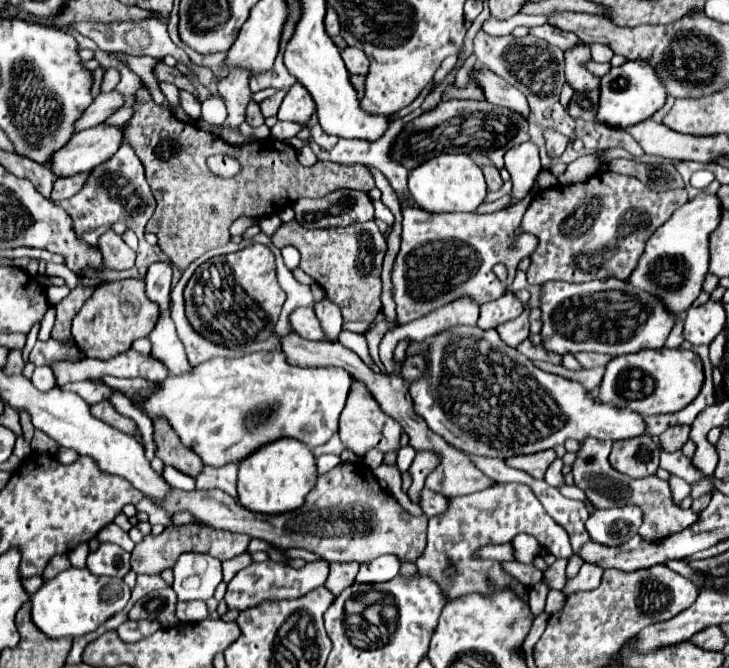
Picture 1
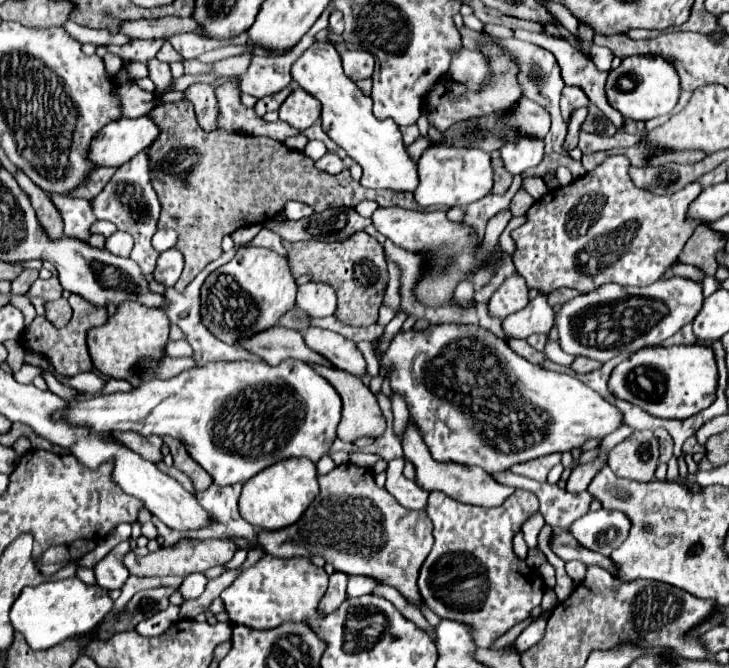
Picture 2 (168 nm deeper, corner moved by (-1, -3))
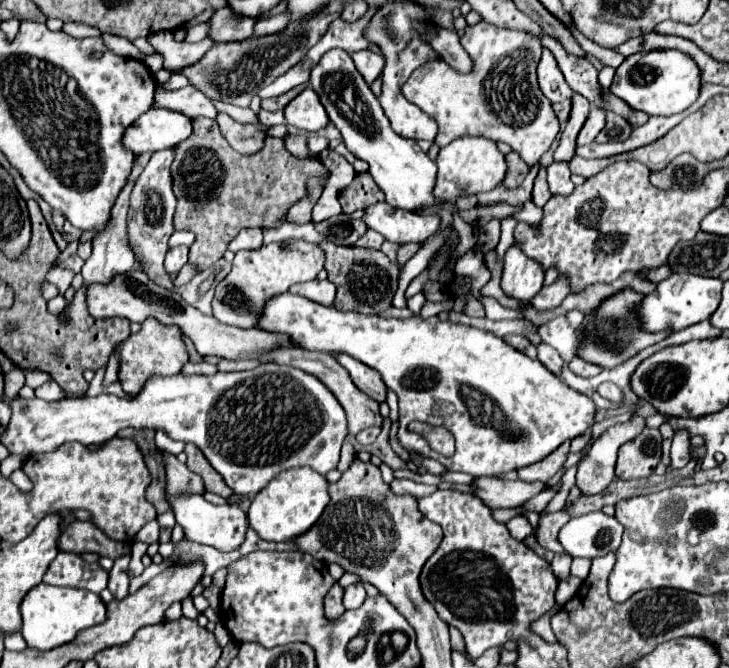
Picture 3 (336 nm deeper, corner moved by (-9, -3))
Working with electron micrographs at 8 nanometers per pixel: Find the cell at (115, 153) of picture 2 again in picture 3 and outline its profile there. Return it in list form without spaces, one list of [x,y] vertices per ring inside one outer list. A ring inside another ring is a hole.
[[[151,108],[131,128],[127,128],[123,144],[131,148],[135,156],[143,152],[157,152],[163,148],[175,148],[187,140],[193,132],[191,118],[169,108]]]

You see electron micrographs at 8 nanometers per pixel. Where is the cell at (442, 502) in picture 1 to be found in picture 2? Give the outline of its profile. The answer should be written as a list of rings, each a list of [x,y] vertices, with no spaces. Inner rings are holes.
[[[393,458],[387,466],[387,484],[385,488],[397,498],[397,502],[409,510],[425,510],[429,492],[419,488],[413,480],[407,480],[403,476],[405,458]]]

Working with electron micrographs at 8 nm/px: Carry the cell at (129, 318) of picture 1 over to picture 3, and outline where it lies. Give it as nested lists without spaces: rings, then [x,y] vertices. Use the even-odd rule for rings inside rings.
[[[145,320],[141,332],[131,334],[127,340],[117,344],[115,350],[121,354],[119,382],[121,382],[123,390],[133,398],[141,392],[141,388],[149,376],[153,376],[153,374],[175,376],[189,362],[189,354],[187,354],[183,334],[179,332],[179,328],[163,328],[163,324],[159,324],[157,320]]]

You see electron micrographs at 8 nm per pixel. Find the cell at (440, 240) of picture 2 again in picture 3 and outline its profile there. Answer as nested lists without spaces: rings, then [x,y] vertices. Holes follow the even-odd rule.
[[[377,202],[365,208],[363,222],[371,230],[385,236],[385,240],[397,244],[423,242],[439,228],[437,216],[403,212],[399,208],[391,208],[387,202]]]

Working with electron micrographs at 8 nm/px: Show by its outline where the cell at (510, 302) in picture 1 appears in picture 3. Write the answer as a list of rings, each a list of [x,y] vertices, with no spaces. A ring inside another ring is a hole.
[[[515,242],[505,252],[505,270],[501,278],[501,288],[507,296],[515,300],[531,300],[543,286],[543,268],[527,258],[519,244]]]

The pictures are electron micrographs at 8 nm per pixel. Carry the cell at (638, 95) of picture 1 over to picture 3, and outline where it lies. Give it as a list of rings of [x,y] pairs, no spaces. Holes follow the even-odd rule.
[[[679,50],[639,52],[627,56],[625,62],[617,68],[609,90],[625,100],[633,110],[671,116],[687,110],[697,100],[701,90],[701,70],[691,56]]]

